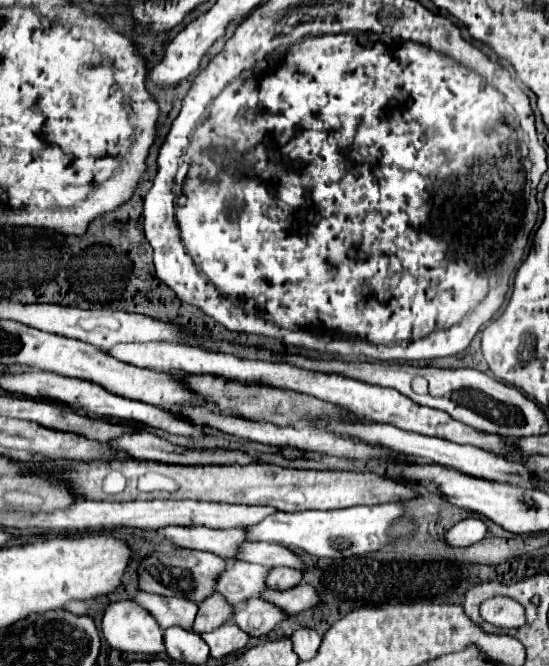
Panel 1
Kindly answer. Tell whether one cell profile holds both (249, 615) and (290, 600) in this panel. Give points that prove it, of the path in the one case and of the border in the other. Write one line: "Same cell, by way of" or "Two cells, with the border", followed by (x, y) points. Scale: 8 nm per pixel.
Two cells, with the border (261, 597), (264, 600), (268, 600), (268, 602), (272, 601), (272, 604), (276, 603), (276, 606), (285, 610), (289, 615)

